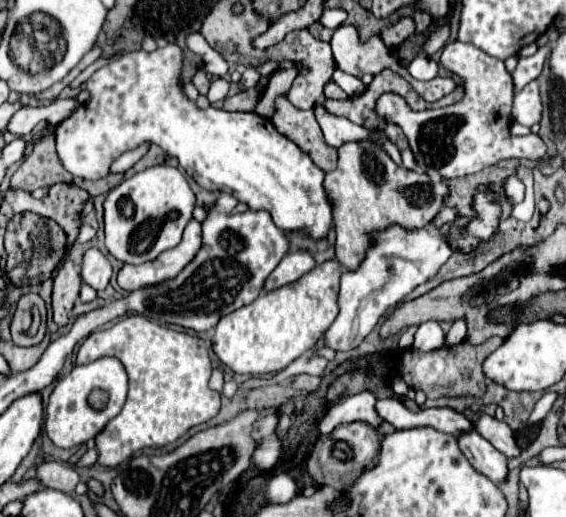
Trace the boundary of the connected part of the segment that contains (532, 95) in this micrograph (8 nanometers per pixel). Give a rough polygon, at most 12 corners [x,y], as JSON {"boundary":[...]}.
{"boundary":[[538,81],[528,83],[516,97],[512,117],[520,125],[542,119]]}

